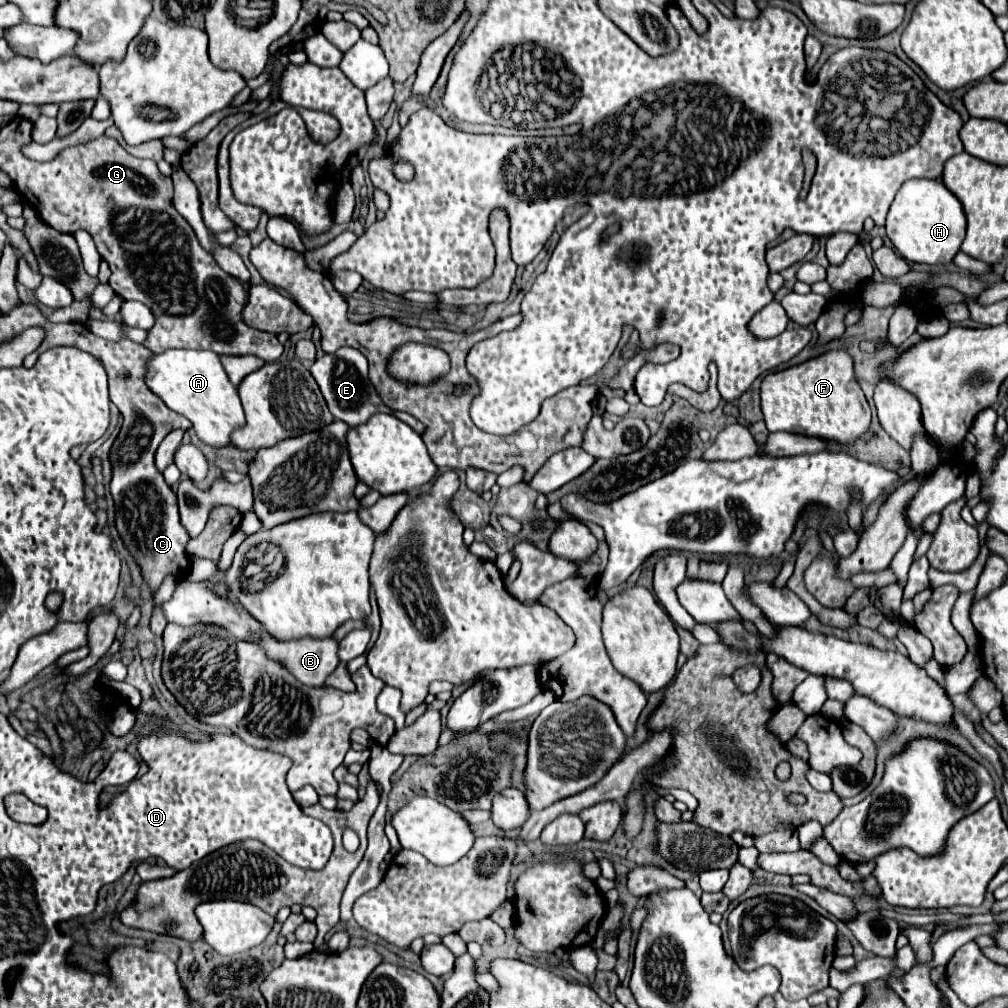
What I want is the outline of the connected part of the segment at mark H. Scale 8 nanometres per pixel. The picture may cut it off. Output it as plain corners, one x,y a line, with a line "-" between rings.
915,178
901,186
887,212
885,232
895,250
909,262
949,264
965,238
965,214
961,202
945,188
941,180

